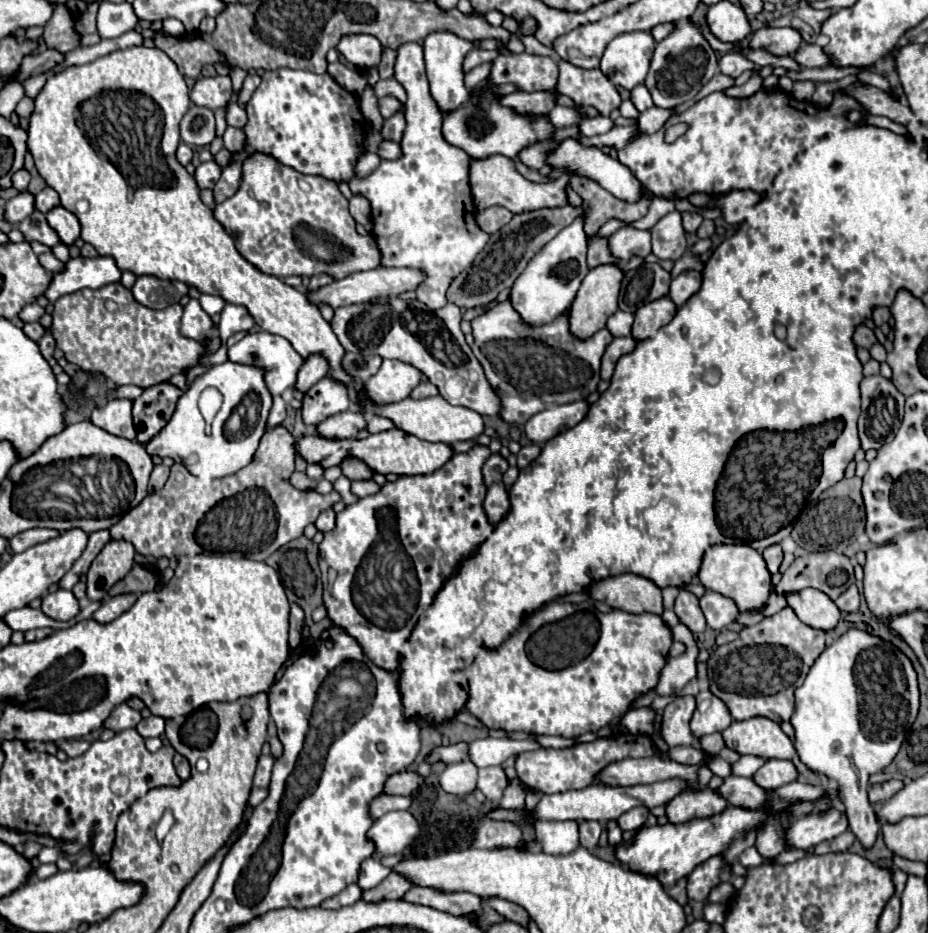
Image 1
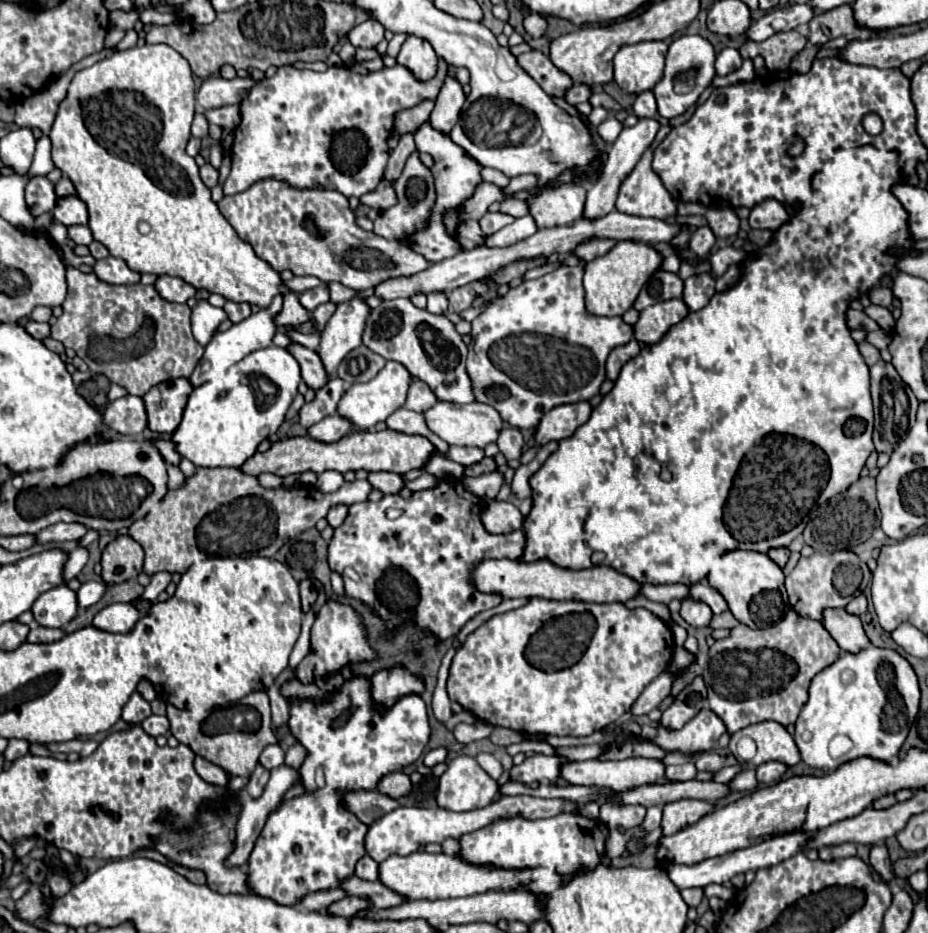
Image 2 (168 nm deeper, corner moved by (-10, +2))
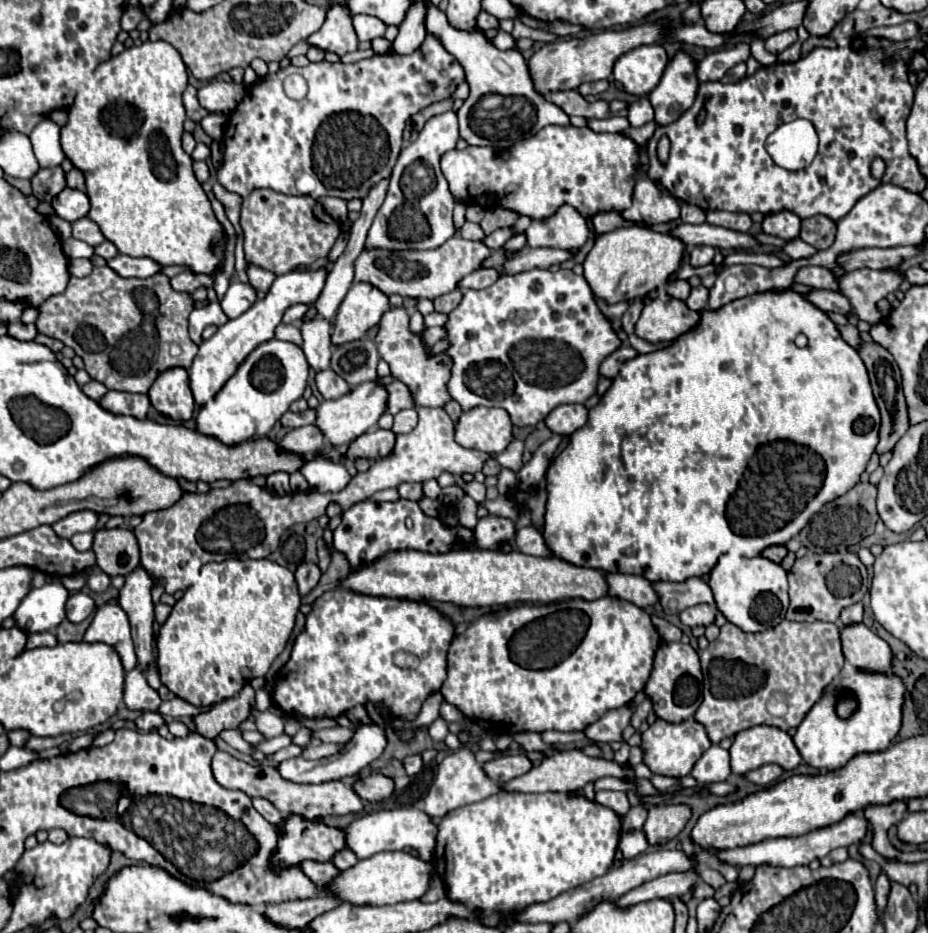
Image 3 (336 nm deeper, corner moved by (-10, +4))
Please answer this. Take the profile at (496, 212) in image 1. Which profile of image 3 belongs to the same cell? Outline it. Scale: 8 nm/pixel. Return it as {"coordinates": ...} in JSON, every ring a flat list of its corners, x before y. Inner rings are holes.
{"coordinates":[[464,222,464,226,460,228,460,236,466,238,466,240,482,240,484,238,484,232,478,224,474,222]]}

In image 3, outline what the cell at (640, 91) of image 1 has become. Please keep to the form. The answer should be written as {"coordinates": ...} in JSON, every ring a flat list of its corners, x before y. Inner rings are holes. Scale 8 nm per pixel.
{"coordinates":[[646,96,638,98,634,104,630,104,628,120,630,120,630,126,634,126,634,128,644,126,646,122,654,120,654,110,652,110,652,104,650,104,650,100]]}

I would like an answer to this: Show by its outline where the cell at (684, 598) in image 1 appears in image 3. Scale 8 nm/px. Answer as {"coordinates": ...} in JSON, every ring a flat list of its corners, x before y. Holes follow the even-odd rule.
{"coordinates":[[698,604,698,606,692,606,692,608,686,608,682,614,680,614,680,622,686,624,686,626,710,626,714,622,714,616,716,616,716,608,714,606,708,606,708,604]]}

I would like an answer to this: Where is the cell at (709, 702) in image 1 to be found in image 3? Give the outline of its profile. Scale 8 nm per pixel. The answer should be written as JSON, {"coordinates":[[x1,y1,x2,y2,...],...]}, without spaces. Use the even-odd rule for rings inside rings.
{"coordinates":[[656,720,644,734,642,734,642,762,650,768,652,774,670,776,670,778,684,778,686,770,692,770,696,760,710,748,710,740,706,730,696,720,684,720,682,724,670,724,666,720]]}

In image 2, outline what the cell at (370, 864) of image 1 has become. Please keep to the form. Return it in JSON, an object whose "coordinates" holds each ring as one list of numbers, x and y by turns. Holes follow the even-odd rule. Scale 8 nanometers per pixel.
{"coordinates":[[364,856,362,860,358,860,356,876,362,880,368,880,368,882,376,882,378,880,378,862,374,862,370,856]]}

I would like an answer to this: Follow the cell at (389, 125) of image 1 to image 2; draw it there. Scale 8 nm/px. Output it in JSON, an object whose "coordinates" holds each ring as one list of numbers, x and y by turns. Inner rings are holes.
{"coordinates":[[408,132,408,134,402,134,398,146,396,146,396,148,392,150,392,154,390,154,390,160,388,160,388,168,386,168,386,172,384,172,384,178,396,180,396,178,402,174,404,164,406,164,408,156,410,156,414,150,416,150,416,146,414,146,414,136,412,136,410,132]]}

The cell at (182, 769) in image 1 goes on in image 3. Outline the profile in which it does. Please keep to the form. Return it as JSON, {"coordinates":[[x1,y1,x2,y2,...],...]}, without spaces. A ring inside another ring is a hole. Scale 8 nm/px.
{"coordinates":[[216,752,212,758,212,772,214,778,220,786,230,788,230,790,240,790,246,792,250,798,266,798,270,800,282,814,296,814,306,820,312,818,326,818,326,816,344,816,344,814,356,814,362,810,362,800,360,796,340,780,332,782,320,782,320,784,296,784,290,780,284,780,278,772,278,768,270,762,264,760,262,764,246,764,242,760,236,760,234,756,226,752]]}

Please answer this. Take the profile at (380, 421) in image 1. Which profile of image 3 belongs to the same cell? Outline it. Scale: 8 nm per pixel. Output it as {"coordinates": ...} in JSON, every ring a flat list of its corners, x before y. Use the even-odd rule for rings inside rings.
{"coordinates":[[408,408,408,410,402,410,394,416,394,426,392,430,396,434,406,434,414,428,414,424,418,424,418,412,414,408]]}

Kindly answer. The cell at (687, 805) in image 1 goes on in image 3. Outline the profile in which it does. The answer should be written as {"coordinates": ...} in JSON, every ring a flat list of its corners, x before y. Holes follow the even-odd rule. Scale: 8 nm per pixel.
{"coordinates":[[684,804,652,806,648,810,648,818,642,826,642,832,650,846,662,846,672,838,676,838,688,820,690,820,690,808]]}

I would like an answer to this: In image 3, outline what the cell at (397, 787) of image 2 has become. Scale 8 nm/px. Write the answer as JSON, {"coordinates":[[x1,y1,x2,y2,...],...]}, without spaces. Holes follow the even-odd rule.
{"coordinates":[[370,774,370,776,364,776,364,778,356,780,352,788,362,800,380,802,380,800,384,800,392,794,394,782,386,776,382,776,382,774]]}

